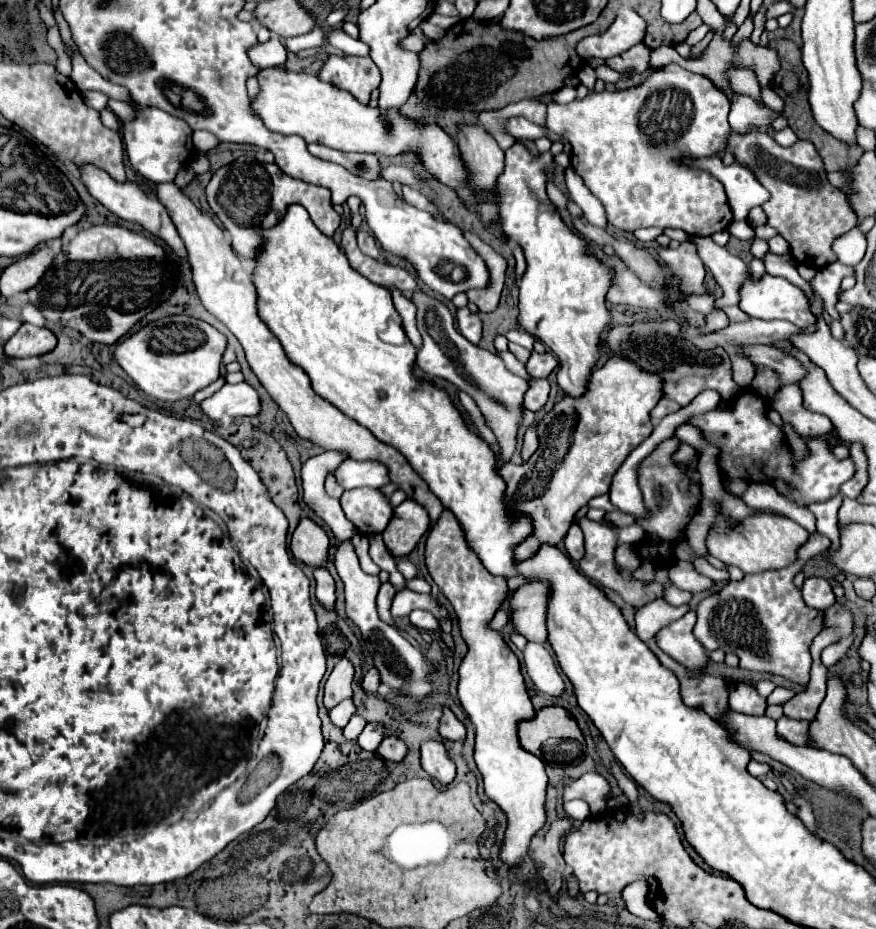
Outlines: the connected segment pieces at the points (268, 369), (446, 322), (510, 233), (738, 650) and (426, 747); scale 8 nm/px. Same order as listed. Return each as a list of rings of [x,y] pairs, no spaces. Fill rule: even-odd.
[[[173,182],[169,184],[155,184],[155,196],[165,204],[187,252],[189,252],[189,264],[193,268],[193,282],[197,288],[197,294],[201,298],[201,304],[217,318],[221,320],[241,342],[247,362],[255,376],[259,378],[261,386],[269,392],[269,396],[275,400],[275,404],[287,414],[291,426],[295,432],[311,440],[313,444],[321,446],[323,450],[335,450],[345,454],[347,458],[353,460],[377,460],[389,468],[389,480],[399,486],[407,494],[407,498],[419,502],[431,518],[431,526],[439,520],[443,512],[441,500],[427,488],[425,480],[417,476],[417,472],[409,466],[405,456],[397,452],[395,448],[379,442],[367,428],[361,428],[357,422],[341,414],[333,404],[329,404],[325,398],[317,396],[311,388],[311,380],[307,372],[301,370],[301,366],[293,364],[289,356],[285,354],[281,342],[269,326],[259,318],[257,312],[257,288],[253,284],[253,276],[247,274],[243,268],[241,258],[233,252],[229,240],[225,238],[223,230],[209,218],[205,216]]]
[[[415,290],[411,300],[417,308],[417,328],[423,336],[423,346],[417,352],[417,366],[429,376],[455,384],[475,400],[487,426],[499,440],[501,460],[509,460],[517,446],[517,430],[523,420],[523,396],[529,390],[529,382],[511,374],[497,354],[491,354],[463,338],[455,326],[453,312],[441,300],[427,296],[421,290]]]
[[[515,142],[505,152],[505,170],[497,180],[497,190],[501,196],[499,214],[503,218],[501,230],[509,240],[515,240],[523,246],[527,268],[525,274],[519,280],[519,300],[521,300],[521,312],[517,316],[519,328],[533,334],[535,338],[543,340],[543,344],[559,358],[559,372],[557,372],[557,384],[567,396],[583,396],[589,376],[593,374],[597,360],[599,360],[599,344],[601,344],[601,332],[605,328],[611,328],[611,312],[605,304],[605,294],[609,290],[611,278],[609,270],[599,264],[595,258],[585,254],[585,240],[577,234],[573,234],[563,220],[559,218],[555,206],[547,198],[545,184],[547,176],[545,170],[551,168],[553,156],[551,152],[541,154],[539,158],[533,156],[521,142]]]
[[[811,532],[809,540],[805,544],[801,544],[801,548],[797,548],[797,558],[793,560],[793,564],[779,568],[779,570],[765,570],[759,574],[745,574],[743,580],[729,580],[719,592],[703,598],[697,604],[697,624],[695,624],[695,638],[711,652],[711,650],[723,650],[725,654],[737,654],[739,658],[739,666],[743,670],[751,670],[751,672],[769,672],[769,674],[777,674],[793,684],[801,684],[807,686],[809,684],[809,670],[811,670],[811,642],[813,638],[823,632],[827,628],[825,624],[825,612],[817,610],[817,608],[809,608],[803,598],[801,598],[801,590],[793,584],[791,586],[791,578],[793,574],[797,574],[803,564],[821,554],[821,550],[827,550],[831,544],[831,540],[819,532]]]
[[[427,740],[421,744],[421,766],[443,786],[449,786],[455,778],[455,764],[447,758],[445,746],[437,740]]]

